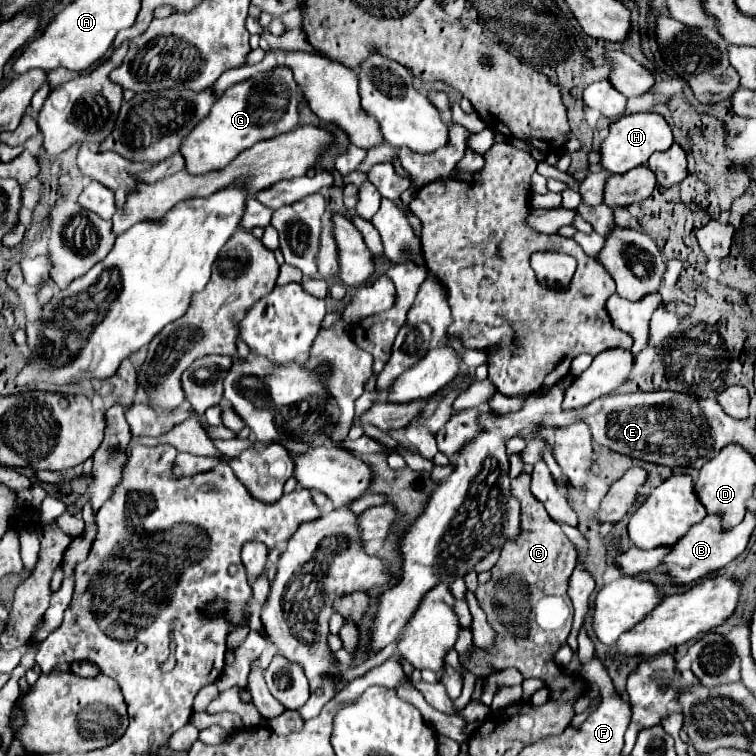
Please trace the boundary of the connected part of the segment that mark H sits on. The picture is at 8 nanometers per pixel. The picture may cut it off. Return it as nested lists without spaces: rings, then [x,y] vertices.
[[[632,113],[622,115],[610,125],[608,137],[598,147],[600,153],[600,165],[608,169],[610,173],[626,173],[638,165],[644,165],[648,157],[656,151],[666,151],[672,147],[672,131],[662,115],[658,113]]]

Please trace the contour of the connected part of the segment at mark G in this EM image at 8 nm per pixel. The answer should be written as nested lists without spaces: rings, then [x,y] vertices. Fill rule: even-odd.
[[[278,67],[270,73],[256,75],[248,81],[228,87],[212,105],[212,111],[186,135],[180,143],[180,155],[186,161],[186,171],[204,175],[224,169],[240,151],[258,141],[288,133],[298,125],[298,85],[288,69]]]

